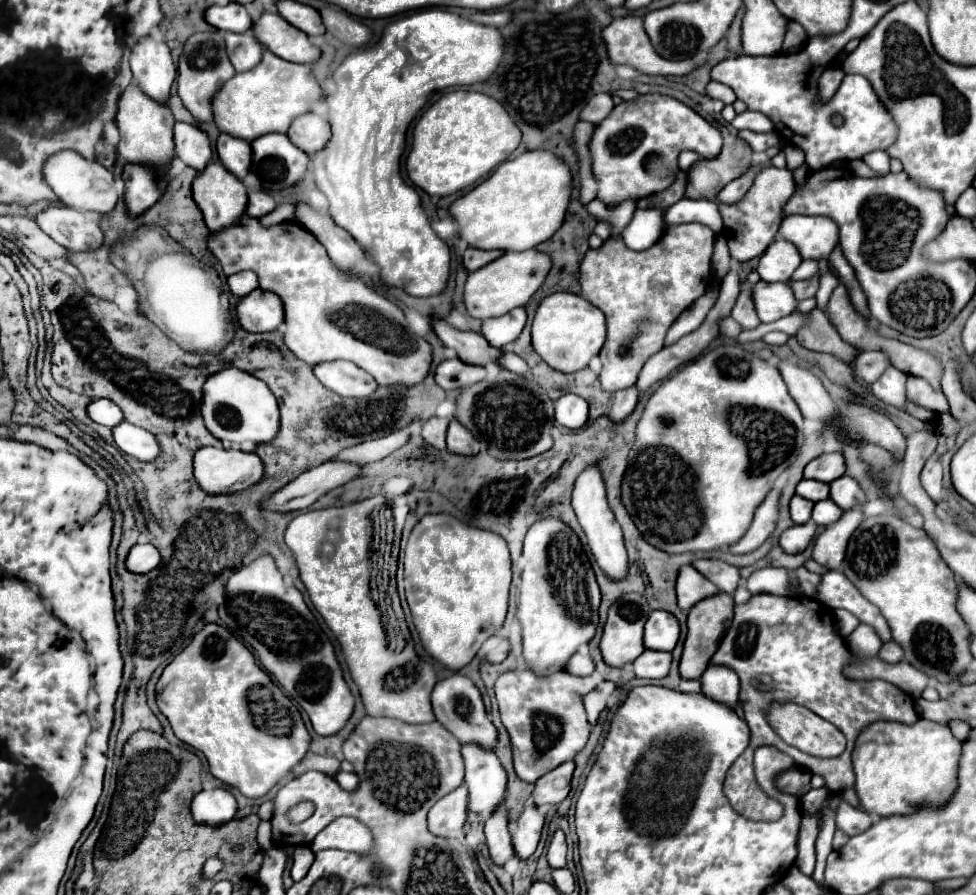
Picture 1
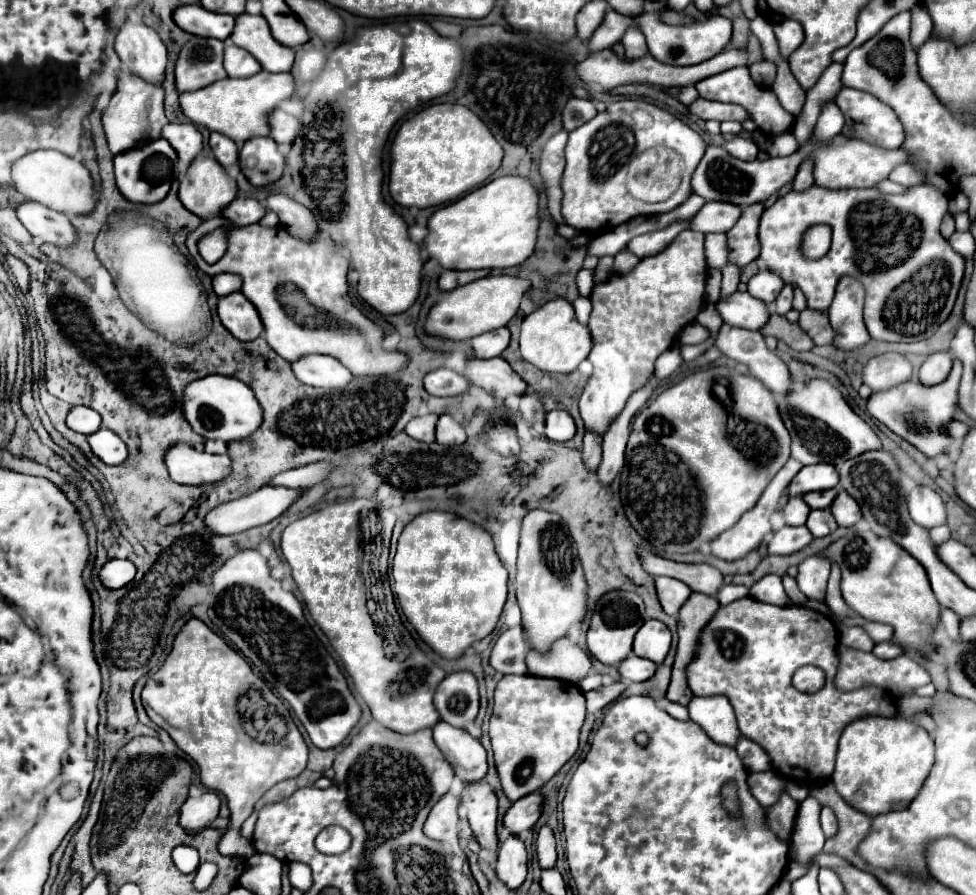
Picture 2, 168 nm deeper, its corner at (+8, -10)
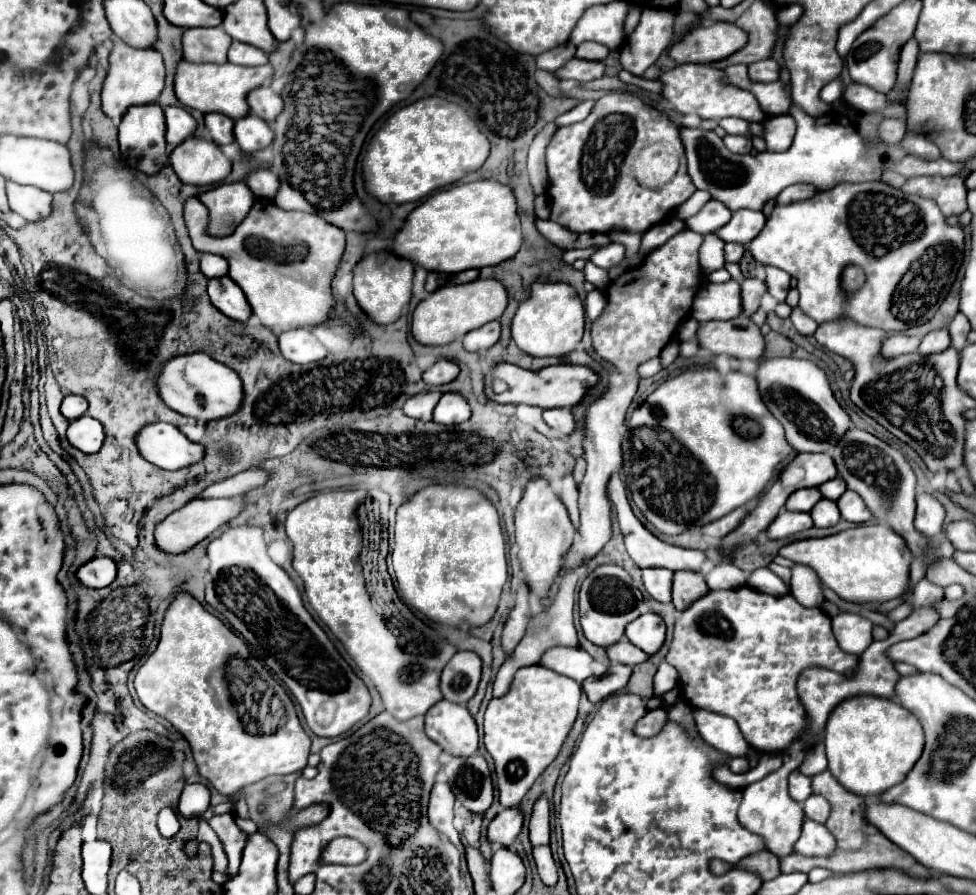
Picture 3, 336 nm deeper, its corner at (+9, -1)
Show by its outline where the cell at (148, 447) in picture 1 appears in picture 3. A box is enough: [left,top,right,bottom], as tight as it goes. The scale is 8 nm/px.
[67,416,105,454]

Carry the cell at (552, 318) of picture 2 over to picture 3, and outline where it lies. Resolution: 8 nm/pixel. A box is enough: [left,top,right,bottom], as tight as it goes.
[511,282,585,356]

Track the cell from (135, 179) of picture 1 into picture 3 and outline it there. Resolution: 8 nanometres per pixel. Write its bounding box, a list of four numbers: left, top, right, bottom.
[119,104,171,176]

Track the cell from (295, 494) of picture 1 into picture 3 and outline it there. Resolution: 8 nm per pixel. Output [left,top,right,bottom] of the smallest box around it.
[155,498,243,554]

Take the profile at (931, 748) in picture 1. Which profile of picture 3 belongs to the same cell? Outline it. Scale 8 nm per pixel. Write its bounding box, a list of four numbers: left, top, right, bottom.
[825,696,923,798]

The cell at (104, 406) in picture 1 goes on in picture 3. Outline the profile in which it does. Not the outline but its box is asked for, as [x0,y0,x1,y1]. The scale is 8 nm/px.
[61,394,87,422]

